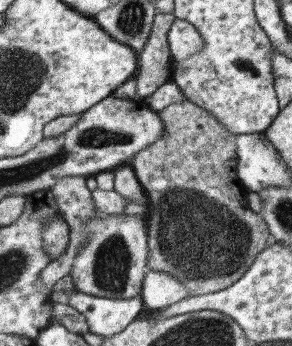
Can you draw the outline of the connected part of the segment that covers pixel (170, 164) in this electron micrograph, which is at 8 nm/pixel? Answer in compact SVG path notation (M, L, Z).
M179 101L178 103L170 103L169 106L162 106L162 110L158 114L163 125L159 138L150 143L149 146L143 147L130 159L130 167L133 169L138 183L147 196L146 207L148 210L144 217L145 226L147 227L148 249L146 269L147 271L163 271L173 275L172 279L182 283L182 287L186 289L186 293L188 293L186 297L221 291L223 288L229 287L232 283L236 282L250 268L250 264L252 264L256 255L264 250L264 247L271 241L268 229L266 229L266 223L262 221L262 216L248 208L246 203L248 191L237 176L237 149L235 146L237 135L230 133L209 111L203 110L192 102Z

